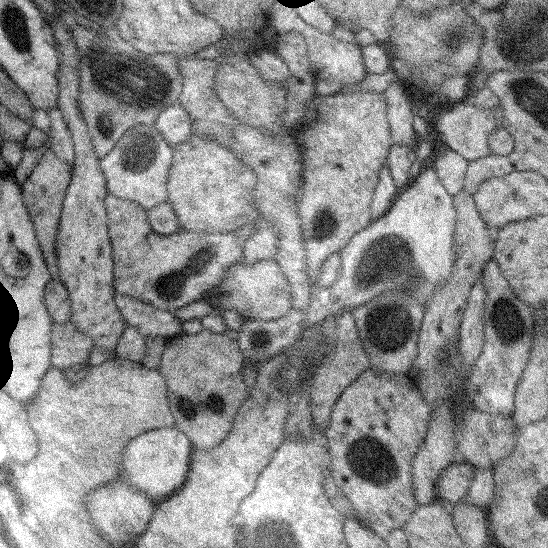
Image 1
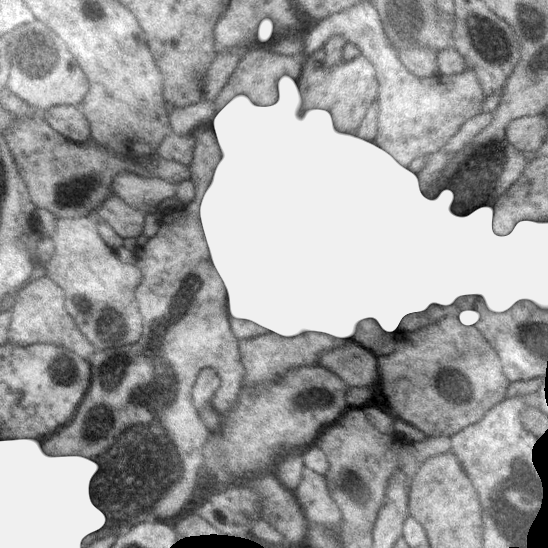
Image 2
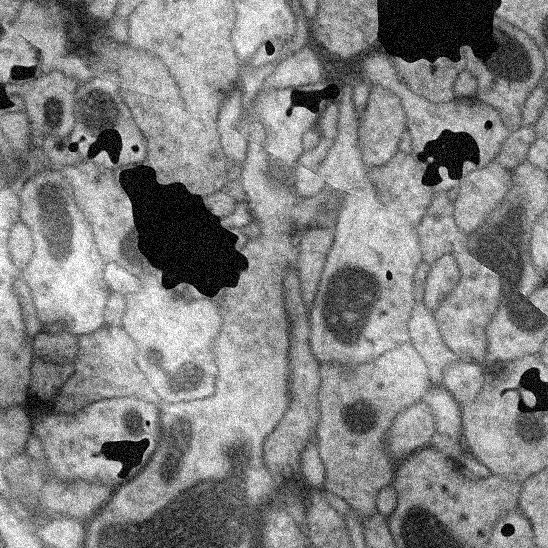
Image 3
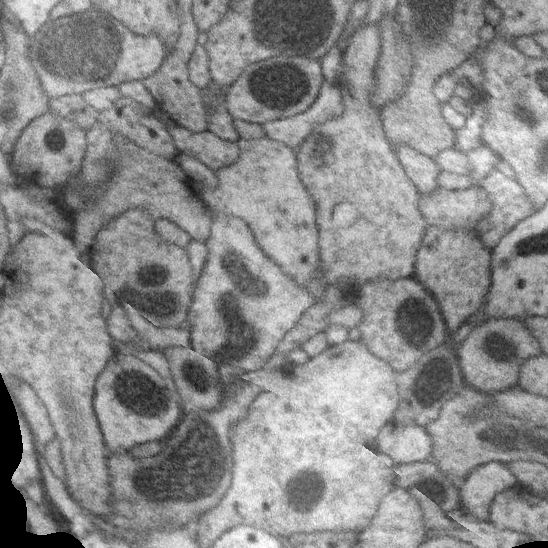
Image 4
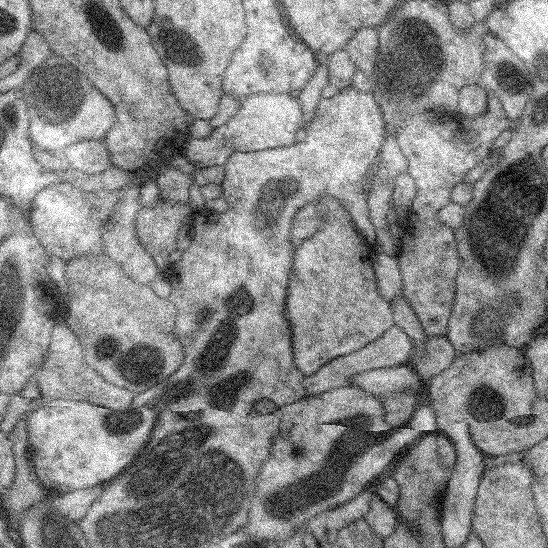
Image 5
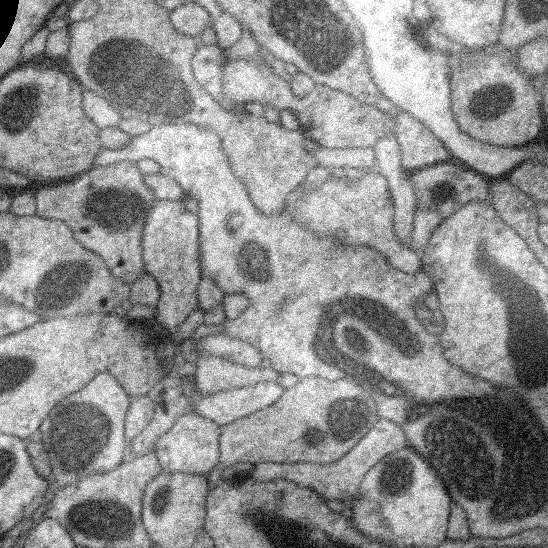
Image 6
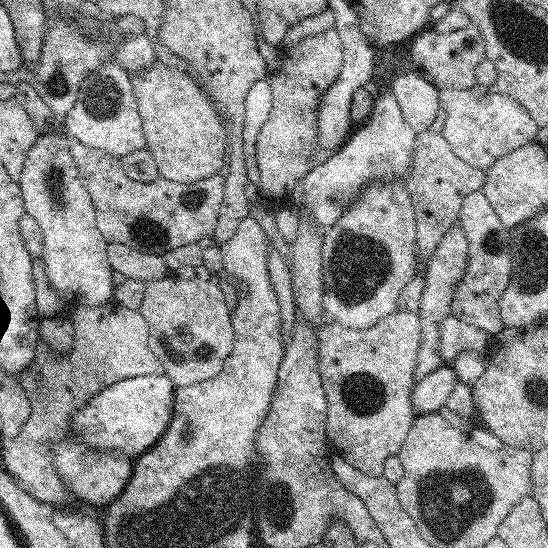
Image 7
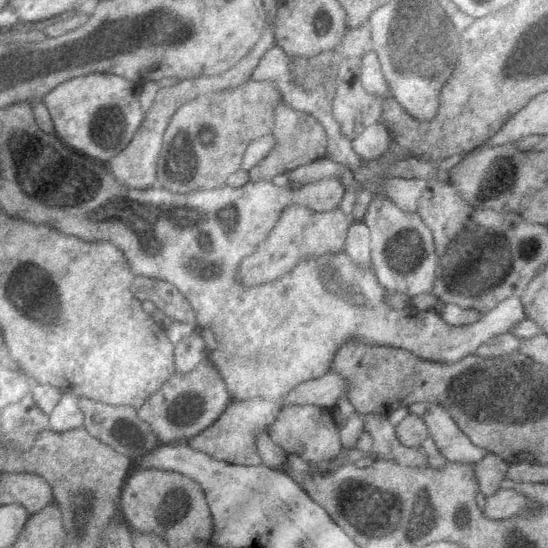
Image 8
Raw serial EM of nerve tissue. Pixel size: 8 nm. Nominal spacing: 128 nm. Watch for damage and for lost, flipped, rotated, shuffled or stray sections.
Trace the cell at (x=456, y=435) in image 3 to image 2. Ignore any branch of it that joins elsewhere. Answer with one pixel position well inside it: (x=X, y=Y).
(x=354, y=365)

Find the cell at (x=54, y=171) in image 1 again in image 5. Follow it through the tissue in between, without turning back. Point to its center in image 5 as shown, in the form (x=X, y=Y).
(x=35, y=51)

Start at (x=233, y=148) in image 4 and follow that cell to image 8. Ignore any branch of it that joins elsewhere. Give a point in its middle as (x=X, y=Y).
(x=265, y=340)

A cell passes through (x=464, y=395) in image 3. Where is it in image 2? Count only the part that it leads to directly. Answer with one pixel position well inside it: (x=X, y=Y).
(x=364, y=331)

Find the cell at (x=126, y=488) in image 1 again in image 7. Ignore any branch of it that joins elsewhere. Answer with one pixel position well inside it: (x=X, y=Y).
(x=98, y=477)

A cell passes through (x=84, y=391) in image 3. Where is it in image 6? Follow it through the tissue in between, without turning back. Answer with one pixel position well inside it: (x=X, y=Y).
(x=336, y=481)

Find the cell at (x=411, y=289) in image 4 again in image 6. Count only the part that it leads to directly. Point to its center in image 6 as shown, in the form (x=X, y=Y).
(x=447, y=187)

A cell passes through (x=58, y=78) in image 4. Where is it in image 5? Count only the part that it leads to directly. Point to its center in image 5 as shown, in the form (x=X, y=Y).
(x=64, y=108)

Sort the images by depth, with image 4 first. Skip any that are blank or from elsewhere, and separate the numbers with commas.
4, 8, 6, 5, 2, 3, 7, 1

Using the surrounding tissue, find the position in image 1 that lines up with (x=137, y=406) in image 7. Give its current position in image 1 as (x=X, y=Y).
(x=145, y=458)

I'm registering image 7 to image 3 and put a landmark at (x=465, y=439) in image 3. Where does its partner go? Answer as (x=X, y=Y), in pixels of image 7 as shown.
(x=472, y=407)

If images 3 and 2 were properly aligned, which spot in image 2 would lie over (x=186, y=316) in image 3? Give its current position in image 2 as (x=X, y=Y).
(x=118, y=272)

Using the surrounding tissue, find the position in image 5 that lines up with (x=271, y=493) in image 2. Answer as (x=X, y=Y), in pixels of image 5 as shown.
(x=336, y=521)

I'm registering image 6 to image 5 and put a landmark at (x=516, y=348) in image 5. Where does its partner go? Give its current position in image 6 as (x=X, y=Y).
(x=443, y=58)

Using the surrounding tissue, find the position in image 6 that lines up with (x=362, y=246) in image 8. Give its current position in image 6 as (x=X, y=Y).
(x=210, y=271)

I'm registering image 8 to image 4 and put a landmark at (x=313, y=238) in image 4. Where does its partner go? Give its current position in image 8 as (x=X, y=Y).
(x=261, y=288)

